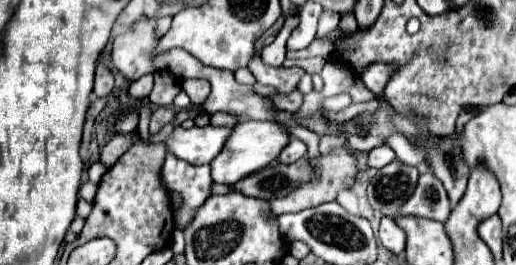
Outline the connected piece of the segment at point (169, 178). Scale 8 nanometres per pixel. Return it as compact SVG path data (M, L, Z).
M168 153L160 177L166 189L178 191L184 199L182 209L176 211L176 223L180 229L184 229L192 219L194 209L198 209L210 197L210 185L212 185L210 167L190 165L188 161L182 161Z

